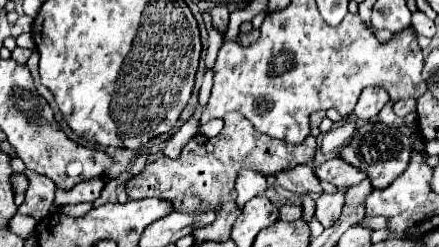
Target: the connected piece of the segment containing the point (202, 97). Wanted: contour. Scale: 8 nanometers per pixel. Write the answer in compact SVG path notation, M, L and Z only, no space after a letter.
M209 69L205 73L205 79L203 79L203 85L201 85L201 91L199 91L199 105L205 105L207 103L209 93L211 93L211 87L213 87L213 69Z

